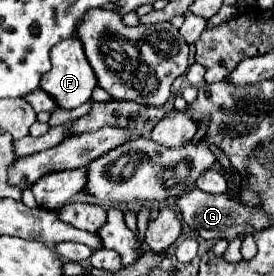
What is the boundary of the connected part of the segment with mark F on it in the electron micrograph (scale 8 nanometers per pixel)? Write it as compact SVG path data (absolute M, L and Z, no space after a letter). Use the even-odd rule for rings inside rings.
M77 36L67 38L67 40L55 44L55 48L51 48L51 70L43 74L43 80L39 82L39 88L55 100L57 108L73 110L73 108L89 102L95 86L97 86L95 74L93 74L89 62L85 60L85 52L83 52L83 46L81 46Z

